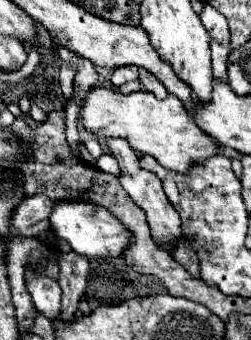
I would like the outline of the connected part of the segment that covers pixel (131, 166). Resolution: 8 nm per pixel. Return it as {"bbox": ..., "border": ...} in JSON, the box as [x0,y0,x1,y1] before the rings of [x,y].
{"bbox":[107,139,181,249],"border":[[[107,139],[107,147],[111,149],[113,157],[119,161],[119,167],[121,167],[121,175],[119,175],[119,181],[123,185],[123,189],[135,199],[135,203],[145,211],[147,215],[147,221],[149,221],[149,227],[151,227],[151,233],[155,235],[155,241],[165,245],[167,249],[173,249],[175,241],[181,237],[181,219],[179,219],[179,213],[173,209],[173,205],[169,203],[167,195],[163,193],[163,187],[161,187],[161,179],[155,177],[151,171],[145,171],[139,163],[139,155],[137,151],[129,145],[127,139]]]}

